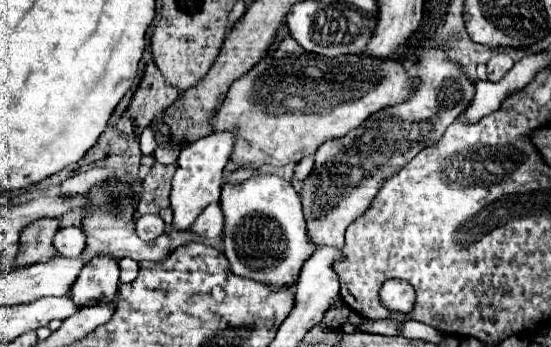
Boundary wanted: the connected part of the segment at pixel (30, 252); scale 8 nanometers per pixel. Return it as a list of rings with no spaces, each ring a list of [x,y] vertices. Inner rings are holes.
[[[50,217],[36,219],[28,227],[24,227],[20,233],[20,253],[16,259],[16,267],[34,265],[54,257],[56,251],[52,245],[52,237],[58,229],[60,229],[58,221]]]

